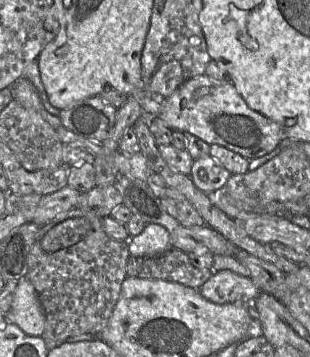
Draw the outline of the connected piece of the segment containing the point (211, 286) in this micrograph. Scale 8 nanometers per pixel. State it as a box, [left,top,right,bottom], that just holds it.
[198,270,261,305]

